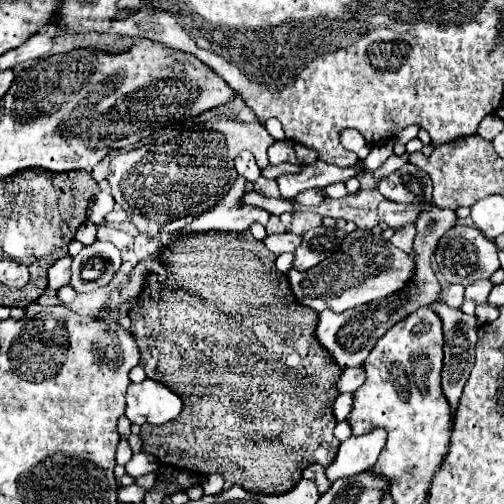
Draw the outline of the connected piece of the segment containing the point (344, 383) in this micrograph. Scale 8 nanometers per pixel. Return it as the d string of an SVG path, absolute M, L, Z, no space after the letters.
M363 366L361 368L349 368L349 370L343 370L341 376L339 376L339 382L337 382L337 390L343 394L343 392L355 392L361 384L365 382L365 372L363 372Z

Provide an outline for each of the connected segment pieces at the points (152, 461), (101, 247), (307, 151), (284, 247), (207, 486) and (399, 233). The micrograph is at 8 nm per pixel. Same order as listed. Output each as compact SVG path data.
M137 452L133 454L133 458L129 460L129 464L125 466L127 474L129 476L143 476L143 474L149 474L149 472L157 472L159 470L159 460L153 456L153 454L147 454L147 452Z
M103 240L85 246L71 264L71 286L77 292L83 292L81 266L121 266L121 252L115 248L115 244Z
M295 144L295 152L297 158L302 161L303 164L312 164L317 161L317 152L312 148L307 148L302 144Z
M277 234L277 236L267 236L265 238L265 246L275 254L283 254L283 252L293 252L299 246L299 238L295 234Z
M209 474L209 476L205 476L205 480L201 480L201 486L203 486L205 494L217 494L223 490L223 476Z
M407 224L399 230L395 230L395 234L391 236L391 244L397 246L399 250L411 254L413 252L413 238L415 238L415 228L413 228L413 224Z

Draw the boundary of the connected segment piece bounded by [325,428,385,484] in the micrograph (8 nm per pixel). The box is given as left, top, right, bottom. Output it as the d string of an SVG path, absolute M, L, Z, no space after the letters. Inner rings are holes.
M373 430L367 436L351 436L339 446L339 452L333 460L333 464L327 466L325 476L333 484L341 478L351 478L367 468L371 468L377 462L377 456L381 448L385 446L385 432Z

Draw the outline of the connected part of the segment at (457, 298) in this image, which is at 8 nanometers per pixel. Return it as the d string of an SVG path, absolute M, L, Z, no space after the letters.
M451 284L447 290L443 290L441 292L441 300L445 300L449 306L453 306L453 308L461 308L461 304L463 304L463 292L465 292L465 286L461 286L461 284Z

